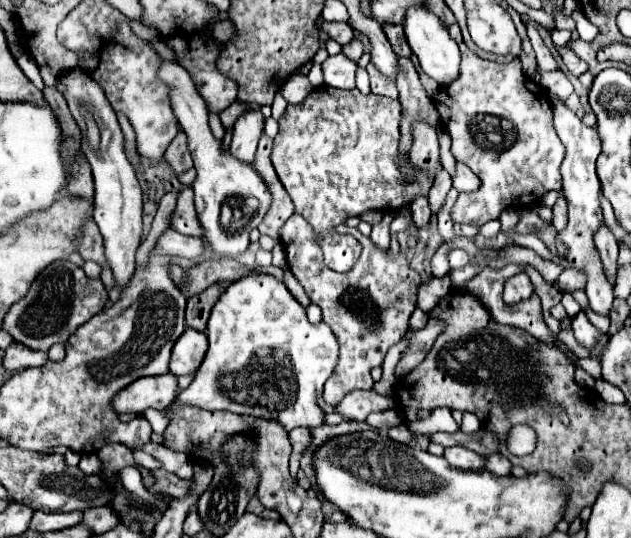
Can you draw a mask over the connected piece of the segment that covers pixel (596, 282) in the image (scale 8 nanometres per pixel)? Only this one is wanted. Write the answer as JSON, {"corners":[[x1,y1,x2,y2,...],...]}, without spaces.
{"corners":[[549,95,551,101,551,109,553,109,553,121,555,121,555,129,557,135,561,139,561,143,565,145,567,153,561,165,561,175,563,175,563,193,567,197,569,203,569,223,567,227,559,233,559,239,569,247,569,257,567,261,573,263,577,269,587,273,587,287,585,293,589,297,591,309,599,315,609,317,611,309,613,309,613,287,607,283,605,275,601,273,601,261,597,255,597,249,593,245,593,233,599,229,603,215,601,215,601,207,599,207,599,191,601,191,601,183,597,179,595,173,595,161,601,153,601,141,599,141,599,133,595,127,587,127,569,107,567,103,557,97,557,95]]}

